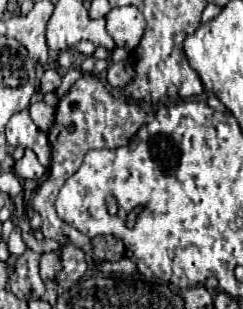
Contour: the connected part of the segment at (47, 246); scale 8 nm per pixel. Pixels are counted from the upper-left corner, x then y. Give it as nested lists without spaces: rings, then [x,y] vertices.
[[[30,231],[23,232],[22,237],[27,247],[43,254],[46,252],[55,252],[58,255],[61,254],[61,245],[52,239],[37,240]]]

